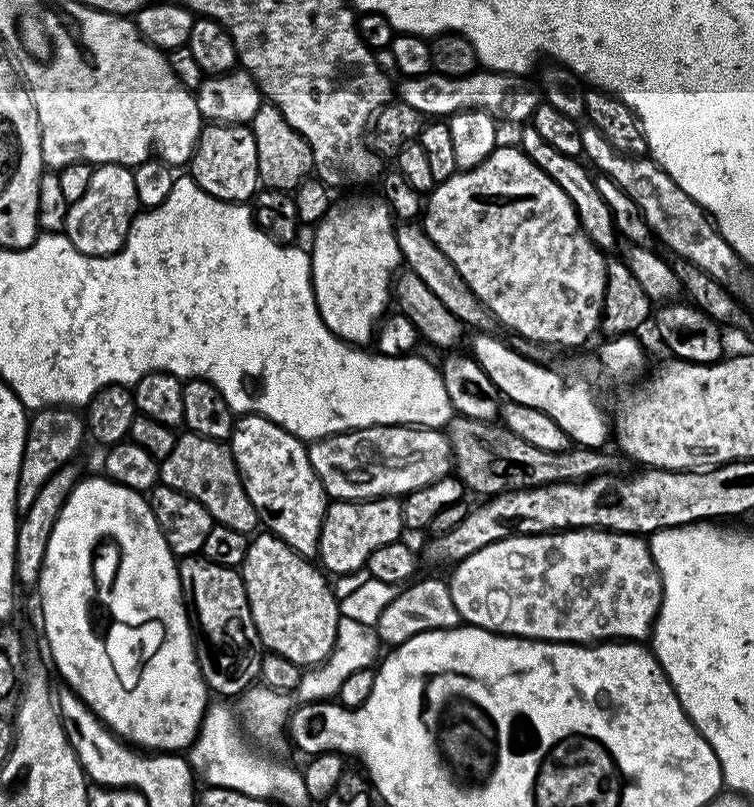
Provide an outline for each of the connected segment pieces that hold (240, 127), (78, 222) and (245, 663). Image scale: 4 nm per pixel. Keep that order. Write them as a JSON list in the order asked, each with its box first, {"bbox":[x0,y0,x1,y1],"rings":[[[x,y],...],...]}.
[{"bbox":[190,122,258,201],"rings":[[[208,122],[201,127],[192,152],[190,175],[192,181],[215,200],[235,201],[236,188],[248,188],[254,184],[258,170],[258,150],[251,127],[243,124],[218,124]]]},{"bbox":[62,182,138,256],"rings":[[[93,182],[84,191],[82,198],[67,205],[62,228],[68,241],[83,256],[111,256],[123,248],[124,241],[133,231],[138,216],[136,190],[127,183],[124,184],[100,185],[99,182]]]},{"bbox":[178,558,262,696],"rings":[[[197,558],[197,560],[181,559],[178,567],[180,569],[180,585],[183,586],[187,603],[194,613],[195,623],[198,628],[198,623],[200,623],[205,638],[217,648],[216,672],[209,671],[206,676],[209,689],[213,693],[221,692],[224,696],[236,696],[240,691],[244,692],[257,679],[255,676],[260,672],[260,652],[262,653],[260,635],[256,633],[254,618],[250,614],[244,577],[237,569],[218,566],[203,558]]]}]

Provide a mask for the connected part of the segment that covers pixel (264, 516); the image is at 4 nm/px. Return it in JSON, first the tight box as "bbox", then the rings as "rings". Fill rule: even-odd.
{"bbox":[230,414,330,557],"rings":[[[244,414],[233,423],[230,447],[246,494],[260,513],[263,527],[272,535],[282,538],[282,542],[286,542],[286,546],[293,548],[300,556],[315,557],[320,545],[320,527],[324,525],[324,513],[328,510],[330,497],[324,491],[318,474],[310,466],[305,441],[270,422],[265,416]]]}

